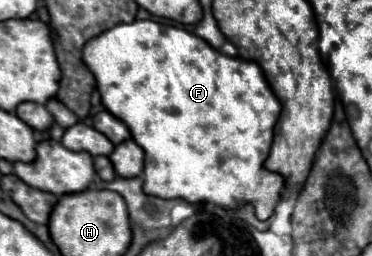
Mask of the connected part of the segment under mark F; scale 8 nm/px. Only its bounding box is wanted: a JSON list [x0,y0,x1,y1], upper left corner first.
[84,19,284,221]

